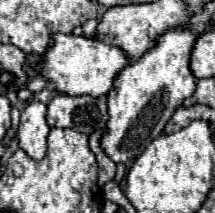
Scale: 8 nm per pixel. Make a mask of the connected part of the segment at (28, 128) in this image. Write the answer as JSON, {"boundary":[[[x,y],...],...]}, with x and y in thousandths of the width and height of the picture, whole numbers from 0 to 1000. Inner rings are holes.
{"boundary":[[[144,474],[98,531],[98,577],[79,615],[88,690],[135,737],[181,756],[219,718],[219,634],[228,634],[219,493],[191,474]]]}

